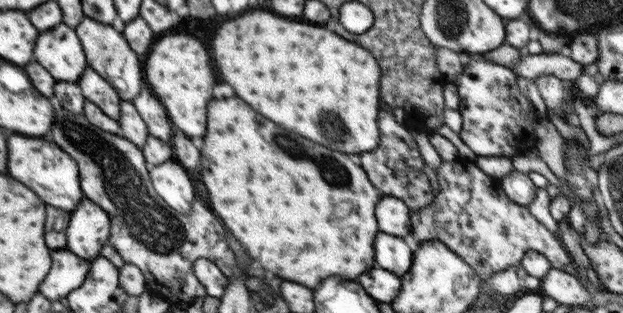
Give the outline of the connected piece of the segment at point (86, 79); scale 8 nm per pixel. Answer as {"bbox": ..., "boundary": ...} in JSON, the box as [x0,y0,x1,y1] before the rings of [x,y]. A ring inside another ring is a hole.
{"bbox":[77,67,123,122],"boundary":[[[88,67],[84,70],[84,74],[81,74],[77,84],[86,100],[99,107],[109,118],[119,122],[120,106],[123,100],[111,83],[108,83],[97,71]]]}

